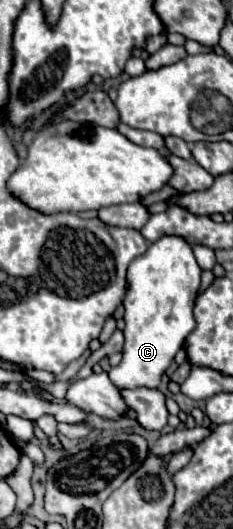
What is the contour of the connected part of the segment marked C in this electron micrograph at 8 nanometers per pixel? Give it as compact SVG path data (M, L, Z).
M162 236L160 240L156 240L146 254L142 254L140 258L136 258L136 262L132 262L132 266L128 266L128 294L124 298L124 336L126 336L126 344L122 350L122 362L114 368L108 370L108 378L110 382L120 388L158 388L162 374L166 372L166 368L170 366L170 362L174 360L176 352L184 346L184 340L188 338L188 334L194 330L196 322L192 316L192 308L194 308L194 300L200 288L200 266L194 258L192 248L188 246L188 242L180 236Z

